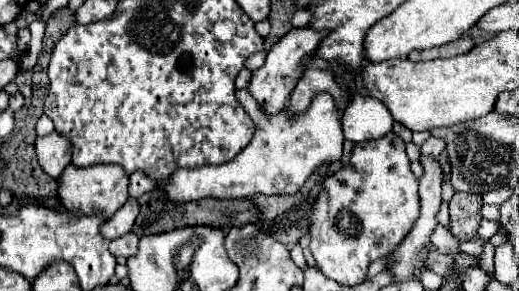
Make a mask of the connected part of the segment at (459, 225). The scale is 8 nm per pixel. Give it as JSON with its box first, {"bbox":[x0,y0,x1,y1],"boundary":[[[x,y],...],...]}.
{"bbox":[449,193,483,241],"boundary":[[[455,193],[449,201],[449,231],[459,241],[469,241],[477,235],[481,223],[481,207],[483,197],[475,193]]]}

